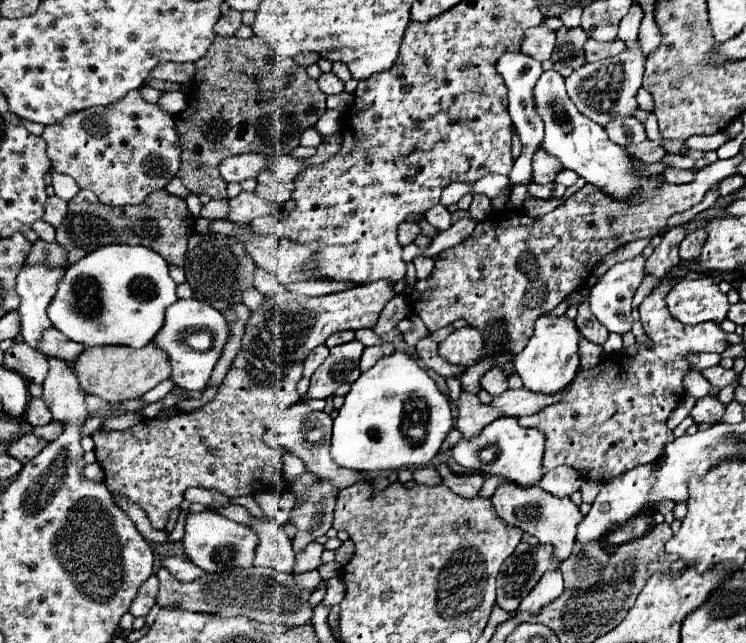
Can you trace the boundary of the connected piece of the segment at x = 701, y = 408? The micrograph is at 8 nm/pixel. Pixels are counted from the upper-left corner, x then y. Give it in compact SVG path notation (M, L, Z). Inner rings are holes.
M704 396L704 398L696 400L696 406L692 408L690 416L694 418L696 424L700 424L700 422L718 424L724 416L724 410L726 410L726 406L716 396Z

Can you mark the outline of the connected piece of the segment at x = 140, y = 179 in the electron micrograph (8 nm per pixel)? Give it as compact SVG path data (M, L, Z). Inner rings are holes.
M138 90L128 92L120 102L68 114L68 118L46 126L42 138L48 144L52 168L60 174L72 176L80 188L92 190L100 202L110 206L140 204L152 190L164 188L180 168L180 142L174 118L164 114L158 105L144 102Z

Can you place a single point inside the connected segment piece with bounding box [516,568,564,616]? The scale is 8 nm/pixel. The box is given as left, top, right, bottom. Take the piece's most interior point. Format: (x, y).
(550, 586)

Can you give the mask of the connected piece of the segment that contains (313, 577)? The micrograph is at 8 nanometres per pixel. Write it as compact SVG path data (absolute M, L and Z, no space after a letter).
M310 570L310 572L302 572L302 574L294 574L294 578L296 578L296 584L298 584L300 588L308 588L308 590L316 588L316 584L320 582L320 574L318 574L318 570Z

